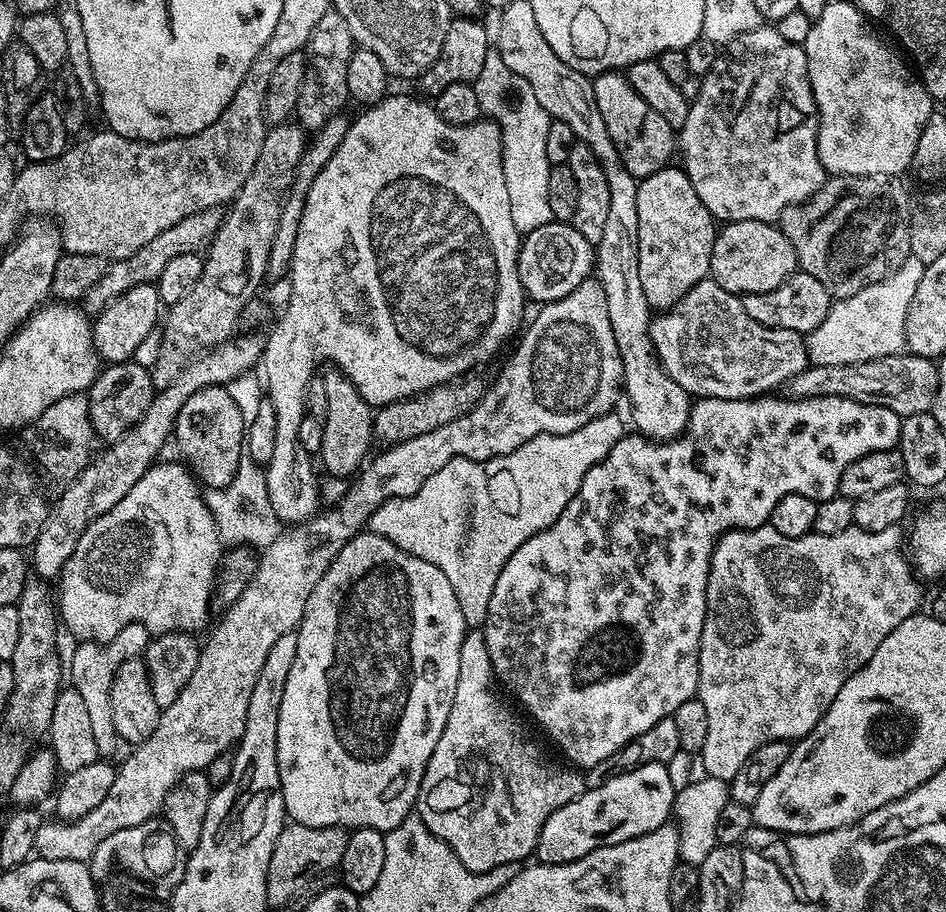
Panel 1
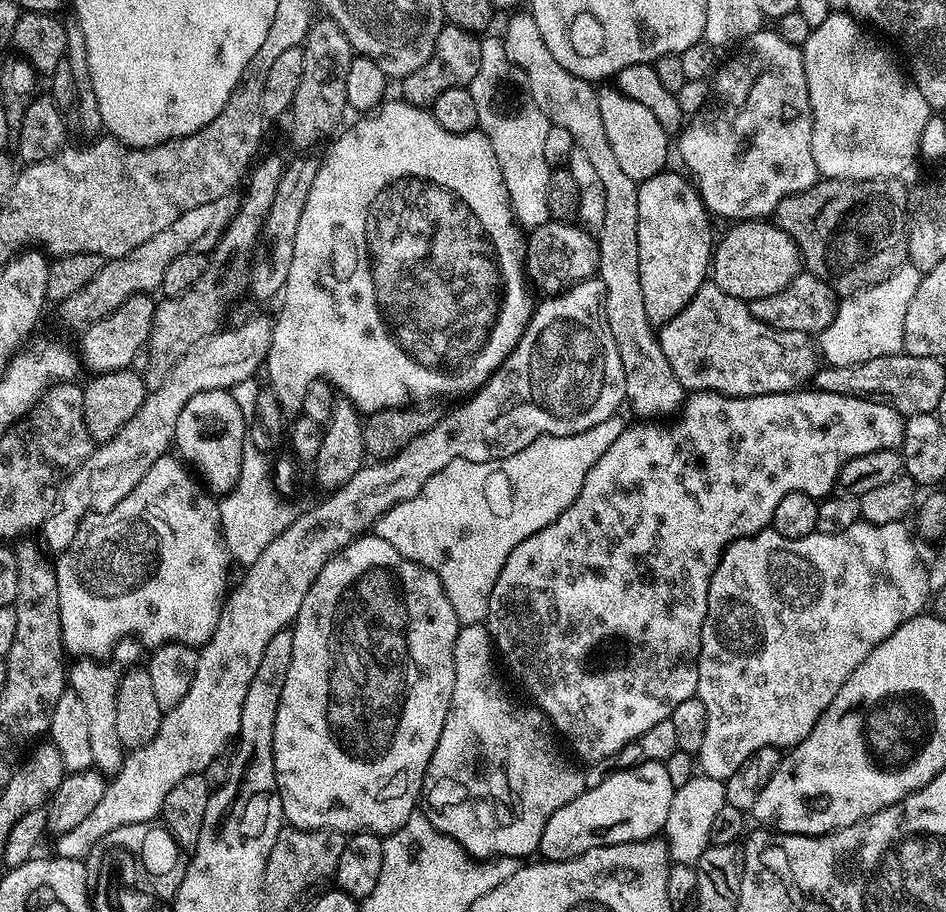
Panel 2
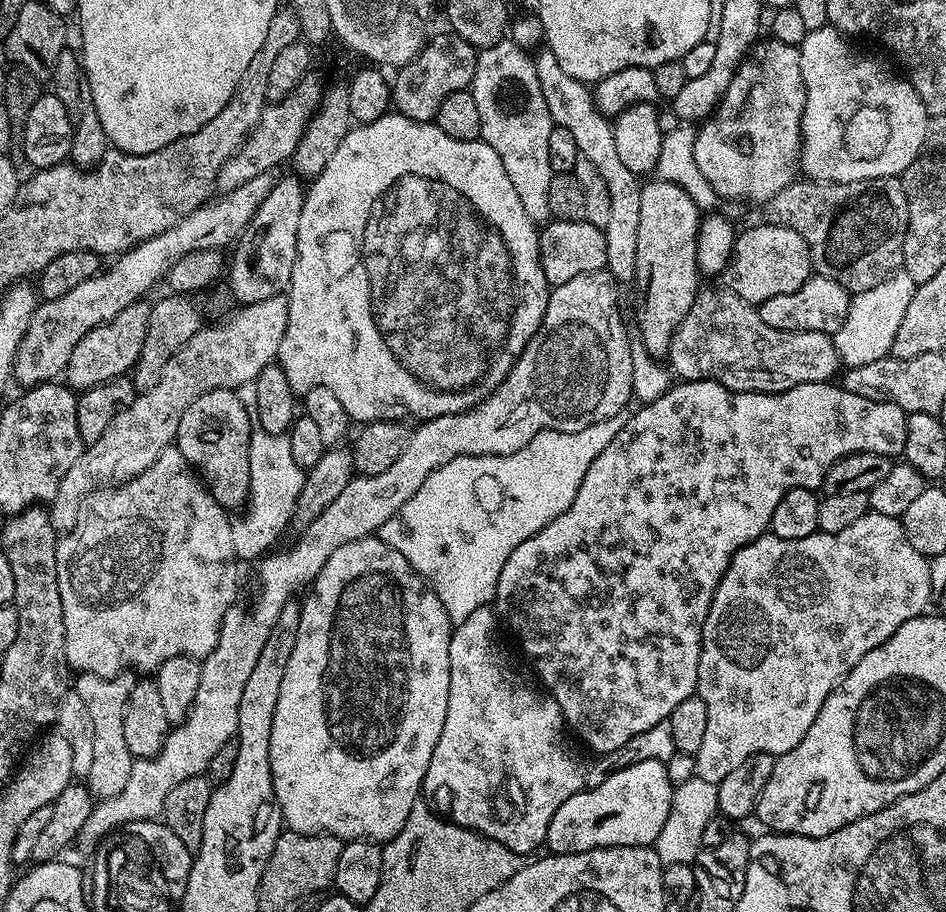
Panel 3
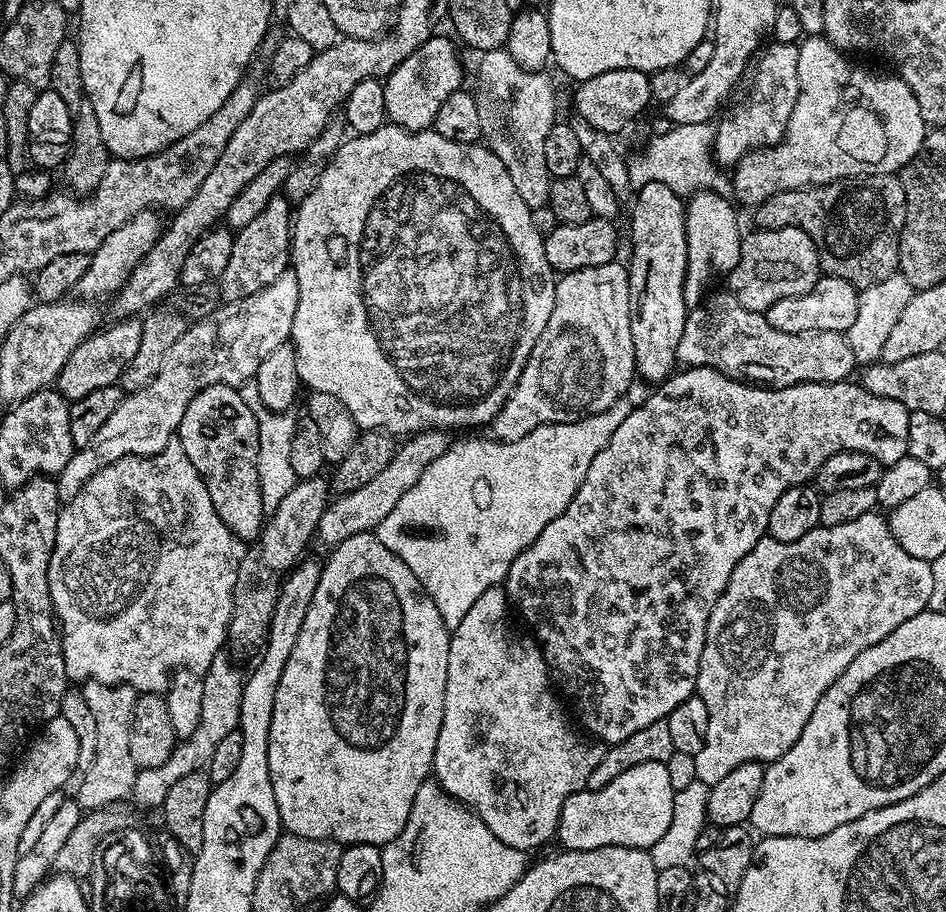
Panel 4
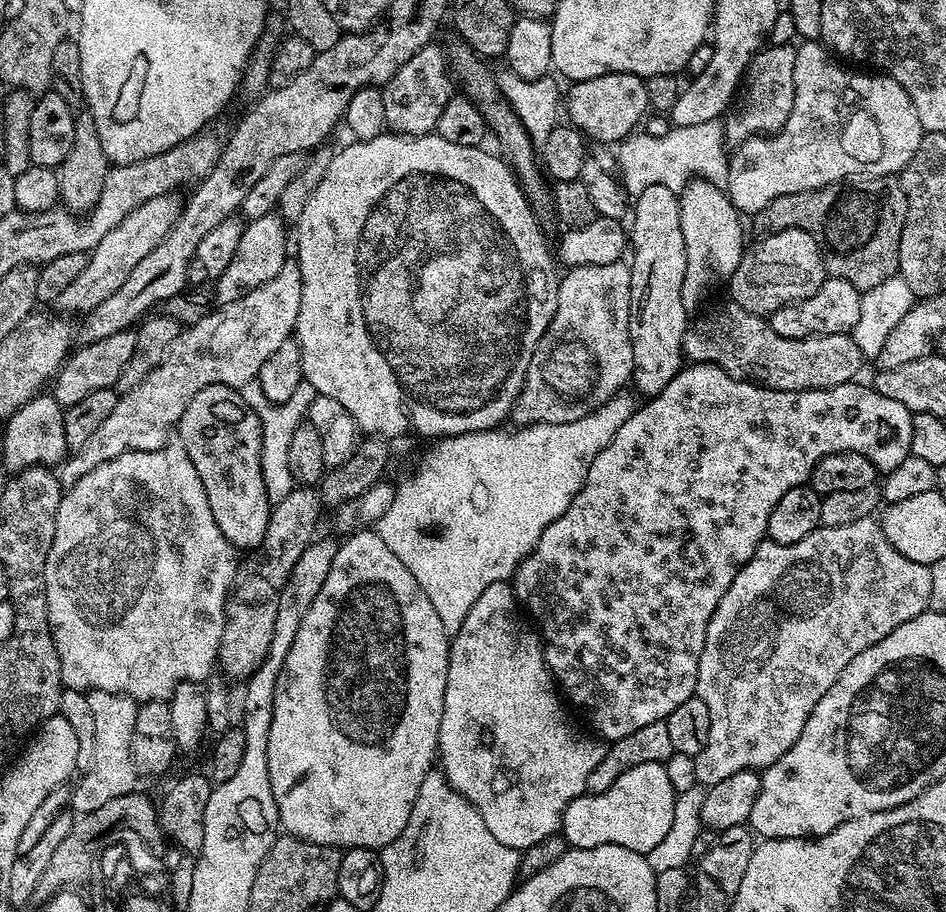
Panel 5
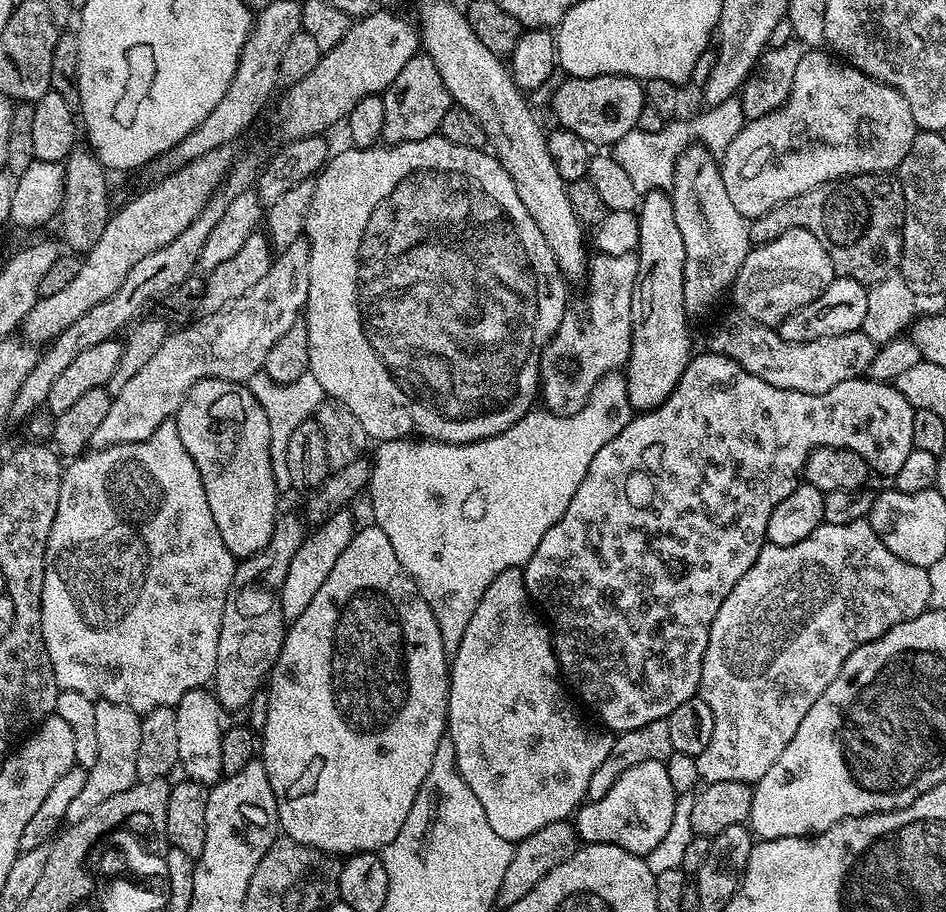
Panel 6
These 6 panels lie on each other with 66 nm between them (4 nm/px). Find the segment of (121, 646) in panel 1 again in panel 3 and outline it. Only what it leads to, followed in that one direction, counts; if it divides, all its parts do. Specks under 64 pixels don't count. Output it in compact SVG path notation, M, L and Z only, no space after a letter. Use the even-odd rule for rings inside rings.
M125 670L117 676L99 676L89 672L79 673L74 680L74 690L90 713L94 725L94 759L86 777L86 787L93 797L105 800L120 794L130 778L130 766L134 757L126 747L126 730L122 727L122 717L126 715L126 698L134 690L137 677Z

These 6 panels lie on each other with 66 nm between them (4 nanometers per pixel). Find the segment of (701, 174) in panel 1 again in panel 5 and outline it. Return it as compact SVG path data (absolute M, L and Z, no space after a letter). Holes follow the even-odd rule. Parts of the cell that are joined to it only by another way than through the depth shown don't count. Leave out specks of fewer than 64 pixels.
M792 44L761 48L744 72L740 91L727 117L727 139L743 142L757 134L779 132L786 118L790 118L790 110L794 110L795 89L796 48Z

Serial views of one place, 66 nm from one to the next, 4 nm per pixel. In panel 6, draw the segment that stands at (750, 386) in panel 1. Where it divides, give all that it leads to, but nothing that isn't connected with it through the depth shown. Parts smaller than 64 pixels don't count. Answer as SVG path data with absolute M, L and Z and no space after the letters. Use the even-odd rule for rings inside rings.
M747 318L732 320L712 332L706 344L707 351L729 356L742 370L754 374L754 378L762 378L762 382L770 382L770 386L778 386L782 390L798 390L802 394L826 394L826 390L834 390L838 382L846 382L863 377L870 366L870 358L874 358L878 345L864 331L838 334L834 338L818 338L814 342L786 342L775 327L759 324Z

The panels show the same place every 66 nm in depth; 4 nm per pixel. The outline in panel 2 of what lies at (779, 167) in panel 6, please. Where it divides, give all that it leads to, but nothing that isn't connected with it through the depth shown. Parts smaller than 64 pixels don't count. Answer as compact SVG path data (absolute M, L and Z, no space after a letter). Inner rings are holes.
M832 11L822 22L822 26L813 28L810 38L806 38L802 49L804 54L804 69L806 70L806 86L810 94L810 106L812 107L812 133L810 134L810 146L814 154L814 166L821 177L829 180L882 180L885 178L896 178L912 164L912 159L917 159L920 143L922 142L922 129L926 126L930 109L926 98L922 98L920 91L916 89L911 79L899 68L898 65L892 64L892 56L876 40L871 40L863 32L861 21L855 20L854 17L846 12Z

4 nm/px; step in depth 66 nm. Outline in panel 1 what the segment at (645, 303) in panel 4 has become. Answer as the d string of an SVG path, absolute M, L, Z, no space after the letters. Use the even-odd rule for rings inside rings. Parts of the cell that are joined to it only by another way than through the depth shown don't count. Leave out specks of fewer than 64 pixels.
M667 166L638 183L638 278L642 278L642 294L653 310L672 308L698 281L709 275L710 254L714 250L717 221L706 210L698 190L684 173L683 167Z

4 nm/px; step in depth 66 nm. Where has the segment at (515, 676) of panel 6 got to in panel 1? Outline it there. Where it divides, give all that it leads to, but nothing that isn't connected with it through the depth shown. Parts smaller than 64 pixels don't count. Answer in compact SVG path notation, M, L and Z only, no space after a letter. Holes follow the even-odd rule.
M476 630L465 631L458 654L458 690L454 690L454 706L450 706L446 730L442 730L442 738L438 738L434 754L430 754L430 762L426 762L415 811L430 834L446 842L468 872L488 872L503 864L524 862L520 860L535 853L538 834L542 834L546 818L586 791L583 775L575 767L544 761L543 750L532 741L523 722L500 701L495 687L492 660L488 657L483 635Z

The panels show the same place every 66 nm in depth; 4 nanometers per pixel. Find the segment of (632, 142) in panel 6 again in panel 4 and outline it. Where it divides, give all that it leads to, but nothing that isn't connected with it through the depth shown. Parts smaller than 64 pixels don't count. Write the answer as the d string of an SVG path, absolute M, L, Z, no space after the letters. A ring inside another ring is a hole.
M711 121L685 126L675 125L667 134L651 137L650 144L639 156L629 159L628 173L633 189L638 190L650 182L660 182L669 186L670 190L681 198L698 191L714 191L720 196L731 197L733 195L731 177L719 169L712 157L715 138L715 125Z

